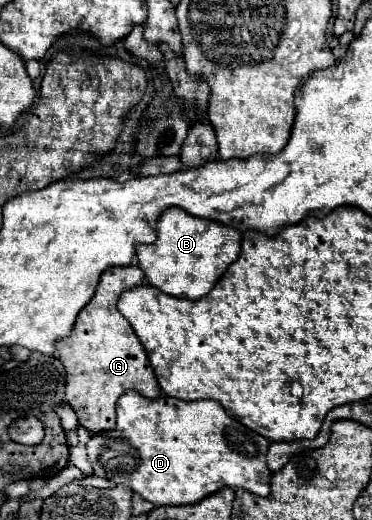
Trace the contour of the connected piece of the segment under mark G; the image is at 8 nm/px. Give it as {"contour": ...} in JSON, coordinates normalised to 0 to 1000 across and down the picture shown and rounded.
{"contour":[[[371,510],[296,513],[280,521],[253,571],[210,602],[194,640],[151,656],[151,690],[167,694],[177,713],[177,775],[204,790],[210,813],[242,837],[285,833],[312,821],[306,783],[317,763],[344,748],[371,752],[392,767],[435,763],[435,748],[419,737],[382,660],[371,656],[349,621],[312,594],[323,567],[339,556],[371,552],[382,544],[387,525],[371,517]]]}

